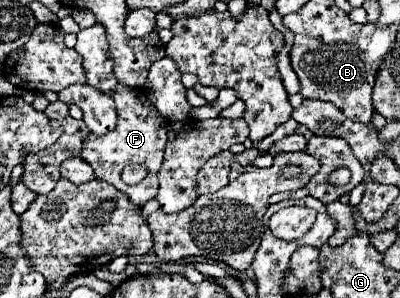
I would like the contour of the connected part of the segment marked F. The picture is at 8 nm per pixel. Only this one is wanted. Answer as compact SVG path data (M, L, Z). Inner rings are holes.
M119 84L119 92L115 92L113 100L115 100L115 106L119 112L119 124L117 124L115 132L109 132L107 136L101 136L101 138L95 138L91 134L87 138L87 144L83 146L81 158L93 166L95 176L99 180L105 180L105 182L113 184L115 188L119 188L135 204L145 204L147 200L155 198L157 188L159 188L157 170L159 170L159 164L163 162L163 150L167 144L167 128L165 128L167 120L163 120L163 116L159 116L159 112L155 112L155 106L151 104L151 100L145 96L143 90L125 88L123 84ZM127 164L143 164L149 170L149 176L137 186L127 186L121 180L121 170Z

